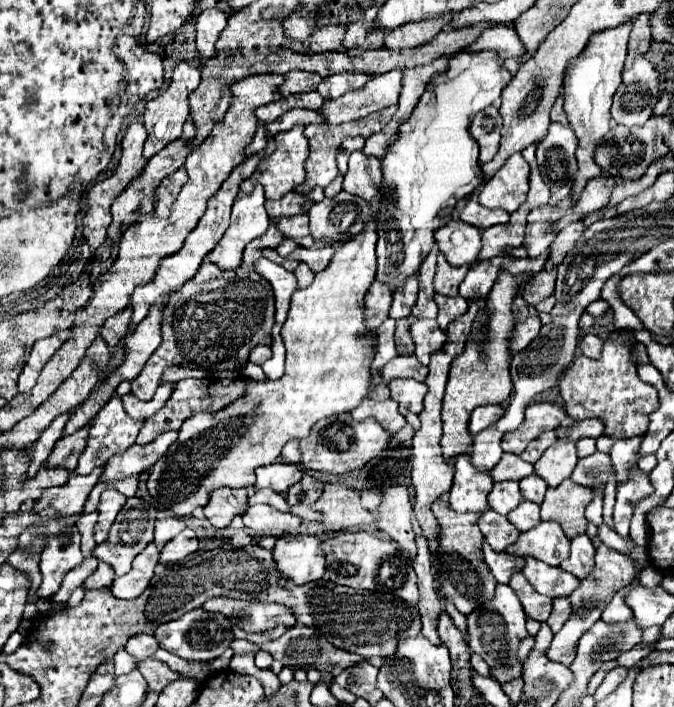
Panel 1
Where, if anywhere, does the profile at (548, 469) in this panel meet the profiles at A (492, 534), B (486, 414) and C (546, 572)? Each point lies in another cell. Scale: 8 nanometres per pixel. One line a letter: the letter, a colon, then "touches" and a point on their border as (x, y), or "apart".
A: apart
B: apart
C: apart

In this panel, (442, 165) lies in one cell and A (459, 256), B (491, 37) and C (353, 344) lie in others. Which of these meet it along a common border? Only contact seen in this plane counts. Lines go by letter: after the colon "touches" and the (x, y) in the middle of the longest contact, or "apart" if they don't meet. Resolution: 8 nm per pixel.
A: touches (436, 231)
B: touches (487, 49)
C: touches (376, 241)

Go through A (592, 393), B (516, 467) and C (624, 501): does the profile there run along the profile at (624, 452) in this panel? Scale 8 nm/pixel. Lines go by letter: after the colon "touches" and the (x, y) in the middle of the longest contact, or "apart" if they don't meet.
A: touches (628, 437)
B: apart
C: touches (627, 478)

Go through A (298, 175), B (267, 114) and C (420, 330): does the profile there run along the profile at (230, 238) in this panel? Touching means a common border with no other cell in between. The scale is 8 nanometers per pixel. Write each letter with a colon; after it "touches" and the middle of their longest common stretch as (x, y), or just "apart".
A: touches (253, 189)
B: apart
C: apart

